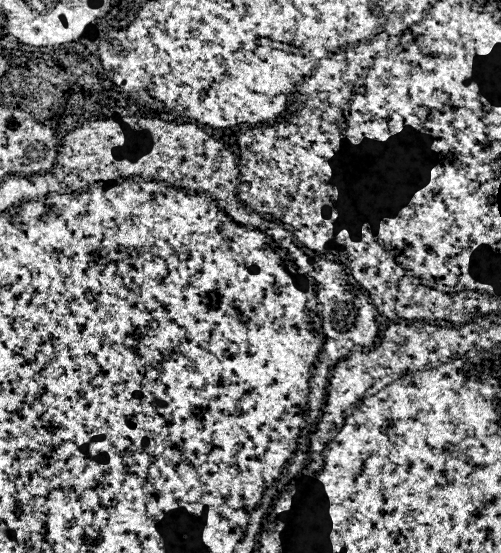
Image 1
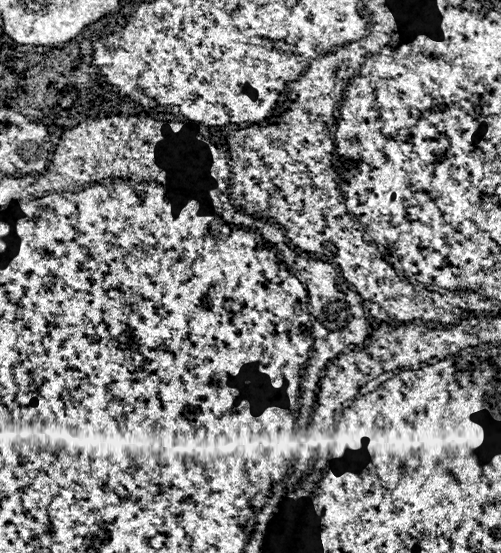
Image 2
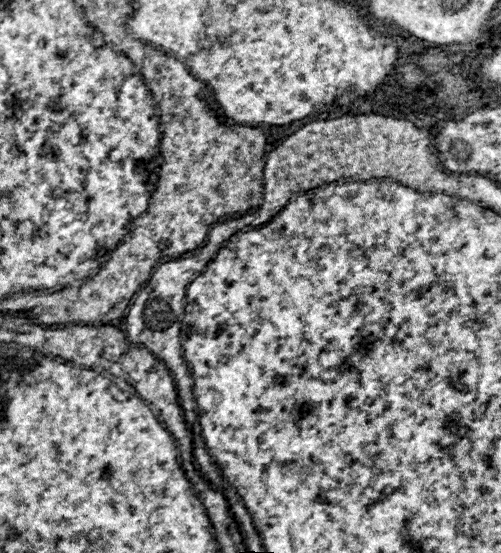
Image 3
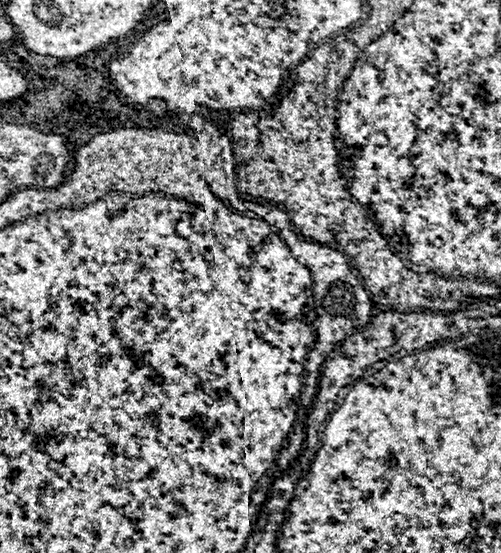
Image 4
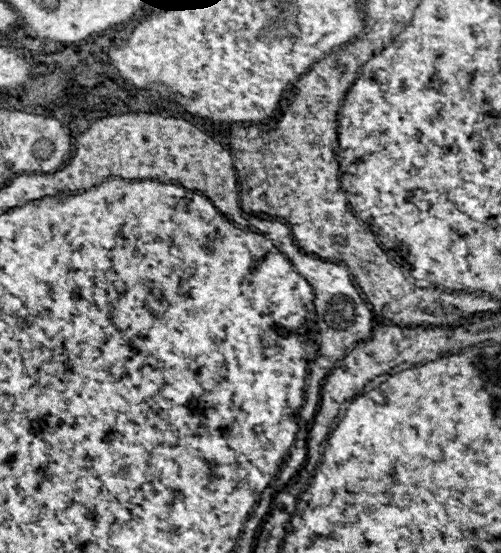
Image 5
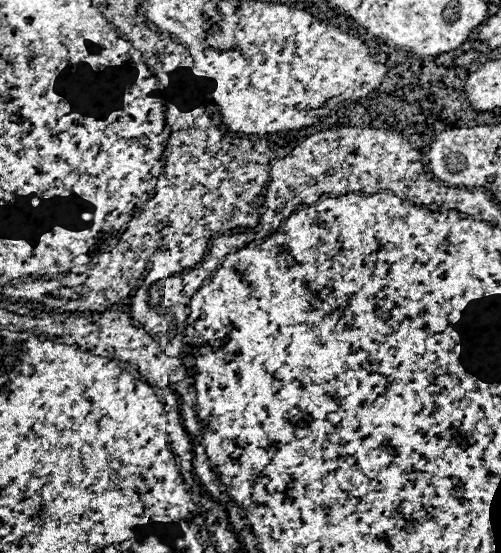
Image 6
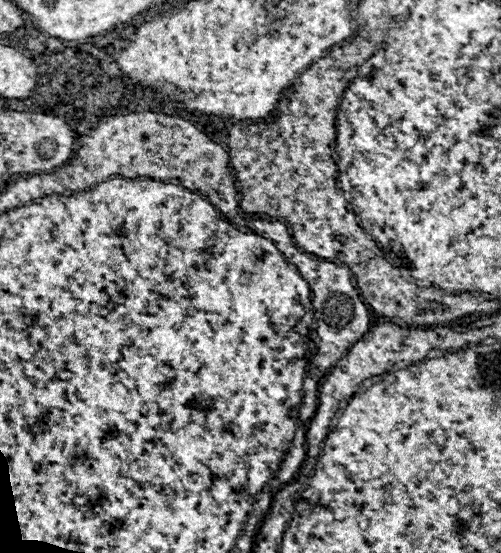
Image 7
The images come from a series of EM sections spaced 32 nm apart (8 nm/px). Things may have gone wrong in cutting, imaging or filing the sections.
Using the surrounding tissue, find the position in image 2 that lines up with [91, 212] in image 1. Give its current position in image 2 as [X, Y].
[83, 212]

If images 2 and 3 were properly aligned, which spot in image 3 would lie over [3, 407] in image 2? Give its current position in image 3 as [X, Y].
[489, 405]

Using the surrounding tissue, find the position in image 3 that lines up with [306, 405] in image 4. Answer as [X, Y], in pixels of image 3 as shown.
[192, 419]

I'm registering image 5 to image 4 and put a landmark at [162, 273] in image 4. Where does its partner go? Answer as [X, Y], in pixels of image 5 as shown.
[160, 259]

